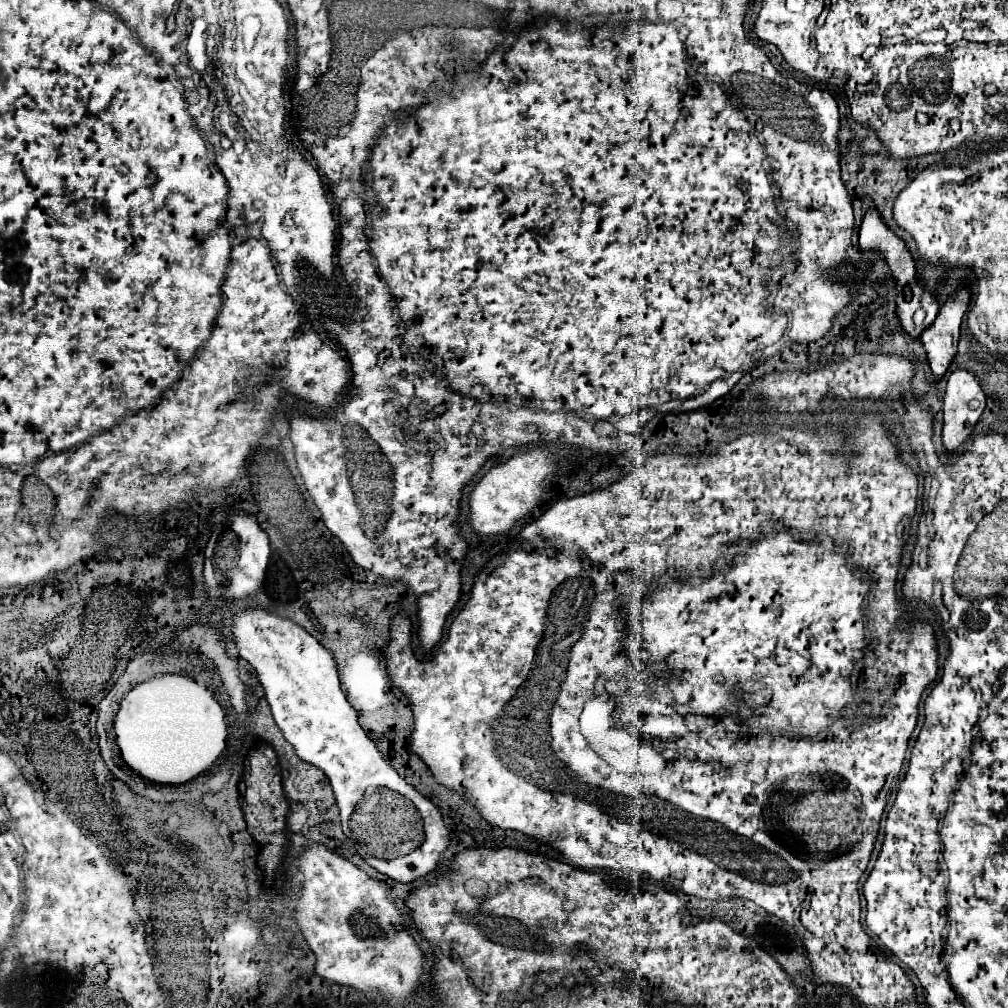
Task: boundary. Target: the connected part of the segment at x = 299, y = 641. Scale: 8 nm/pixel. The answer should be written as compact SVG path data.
M262 606L246 608L234 614L232 638L236 642L240 658L250 662L258 672L274 720L286 740L294 746L296 754L304 762L310 762L316 768L324 770L324 774L330 778L340 808L342 830L354 842L356 852L364 858L364 862L398 882L412 882L434 872L438 868L438 860L450 846L450 834L442 822L442 816L428 798L424 798L414 786L410 786L382 758L376 744L366 736L366 732L358 724L356 710L350 706L346 694L340 688L332 654L324 646L320 646L320 642L302 626L274 612L268 612Z

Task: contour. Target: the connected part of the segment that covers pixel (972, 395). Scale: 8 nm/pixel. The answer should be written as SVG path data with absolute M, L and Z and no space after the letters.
M956 368L944 394L944 430L942 440L948 450L956 450L974 430L986 406L986 394L974 372Z

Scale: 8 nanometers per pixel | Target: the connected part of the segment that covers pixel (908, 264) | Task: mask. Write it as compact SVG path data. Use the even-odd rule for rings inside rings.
M868 208L866 214L864 214L862 226L860 226L860 250L880 250L880 254L886 258L886 262L888 262L888 266L890 266L894 278L896 278L896 286L898 286L898 320L900 320L902 328L904 328L910 336L918 338L918 336L922 334L922 330L926 330L926 328L934 322L934 318L936 318L940 306L938 306L938 300L934 298L934 294L928 292L928 290L924 288L924 284L920 286L920 278L916 276L916 262L914 262L912 254L908 252L906 242L904 242L902 238L898 238L898 236L884 224L884 220L882 220L882 216L880 216L880 212L878 212L876 208ZM916 310L924 310L924 314L926 314L920 324L914 322Z

